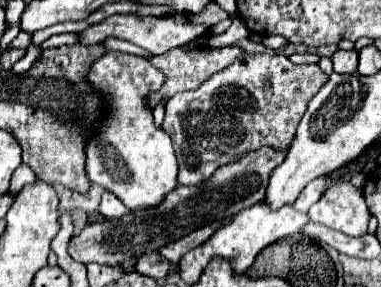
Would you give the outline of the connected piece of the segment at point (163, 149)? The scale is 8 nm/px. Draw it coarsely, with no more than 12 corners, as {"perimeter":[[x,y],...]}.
{"perimeter":[[108,51],[88,79],[110,99],[86,145],[90,181],[130,211],[178,185],[146,97],[164,73]]}

